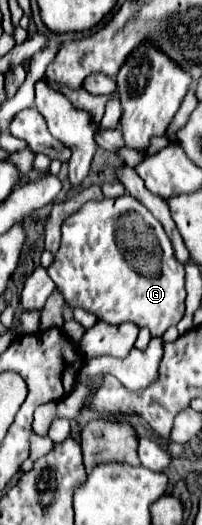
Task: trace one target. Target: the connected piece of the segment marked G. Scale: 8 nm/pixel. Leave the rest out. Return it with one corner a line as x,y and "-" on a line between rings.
129,194
113,200
87,202
79,212
71,214
61,226
61,246
47,272
69,308
83,308
109,324
133,322
139,328
147,326
151,336
163,336
163,332
169,326
175,326
185,312
185,270
175,262
171,240
163,226
151,218
151,212

